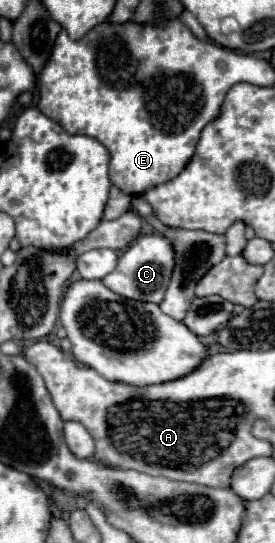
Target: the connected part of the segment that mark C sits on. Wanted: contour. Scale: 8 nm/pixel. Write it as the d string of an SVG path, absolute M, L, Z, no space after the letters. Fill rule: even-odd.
M157 234L139 236L121 256L117 268L103 278L103 284L117 292L119 296L141 300L141 302L155 302L159 304L165 296L165 288L169 286L169 276L173 270L173 248L169 240Z

